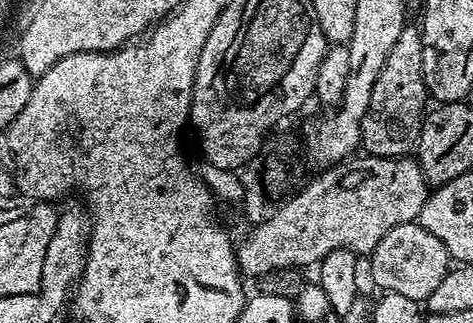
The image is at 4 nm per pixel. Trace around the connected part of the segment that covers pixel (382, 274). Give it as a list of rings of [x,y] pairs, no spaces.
[[[418,222],[393,226],[393,230],[389,230],[389,234],[381,238],[381,242],[377,242],[377,246],[369,254],[369,260],[371,260],[371,280],[379,290],[402,294],[405,298],[413,298],[420,302],[427,301],[449,269],[449,257],[441,238],[433,238],[433,234],[429,234],[429,230],[425,230]]]

